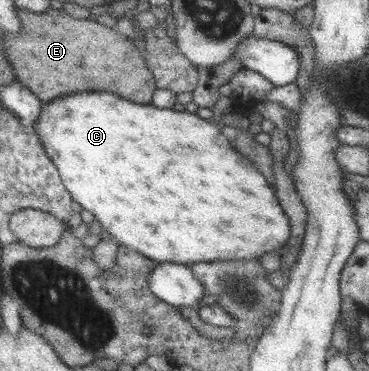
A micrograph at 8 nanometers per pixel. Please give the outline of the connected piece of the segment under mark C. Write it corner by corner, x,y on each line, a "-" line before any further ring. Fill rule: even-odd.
73,92
67,96
61,96
57,100
51,100
47,104
41,104
41,112
31,125
35,128
39,142
44,148
45,154
58,170
63,186
73,202
81,209
89,211
94,220
99,222
103,230
109,233
120,246
137,251
142,256
156,263
171,262
183,265
191,265
197,262
211,262
213,260
229,260
229,258
255,258
263,252
275,252
286,244
289,238
291,226
289,220
279,203
277,203
274,189
268,185
266,178
256,169
250,160
235,150
231,149
227,139
219,131
219,125
208,119
201,119
195,113
187,111
175,111
169,108
157,108
147,104
133,104
129,100
119,98
111,92

